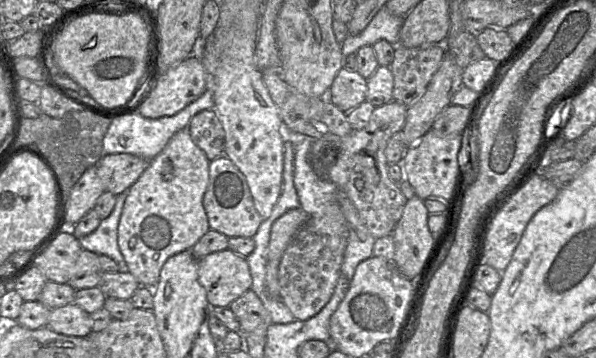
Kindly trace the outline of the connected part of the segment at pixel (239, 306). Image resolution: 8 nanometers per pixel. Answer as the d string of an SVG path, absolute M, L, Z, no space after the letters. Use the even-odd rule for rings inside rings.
M251 289L233 301L229 308L240 323L239 332L243 336L255 330L266 330L272 324L269 311Z

